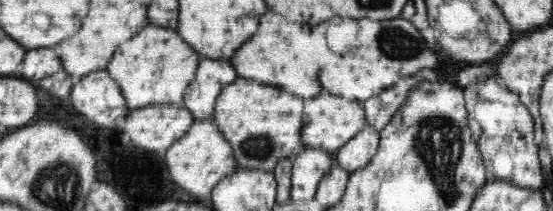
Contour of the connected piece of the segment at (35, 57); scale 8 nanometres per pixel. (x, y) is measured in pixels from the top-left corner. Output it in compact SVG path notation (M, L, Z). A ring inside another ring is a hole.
M39 48L28 50L18 73L22 79L34 81L34 84L40 79L54 75L62 69L61 59L53 48Z

